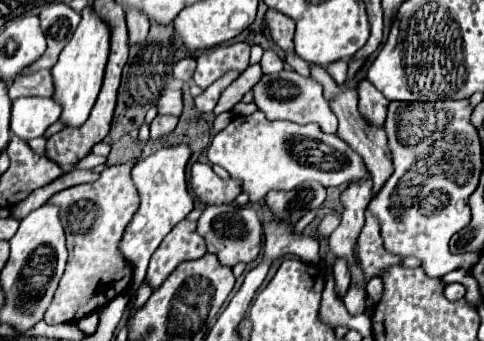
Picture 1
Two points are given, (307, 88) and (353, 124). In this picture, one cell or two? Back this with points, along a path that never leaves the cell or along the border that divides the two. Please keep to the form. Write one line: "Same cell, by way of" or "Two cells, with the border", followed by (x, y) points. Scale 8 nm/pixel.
Two cells, with the border (311, 77), (313, 77), (323, 87), (324, 97), (328, 100), (331, 110), (335, 113), (335, 116), (337, 116), (338, 118), (337, 133)

